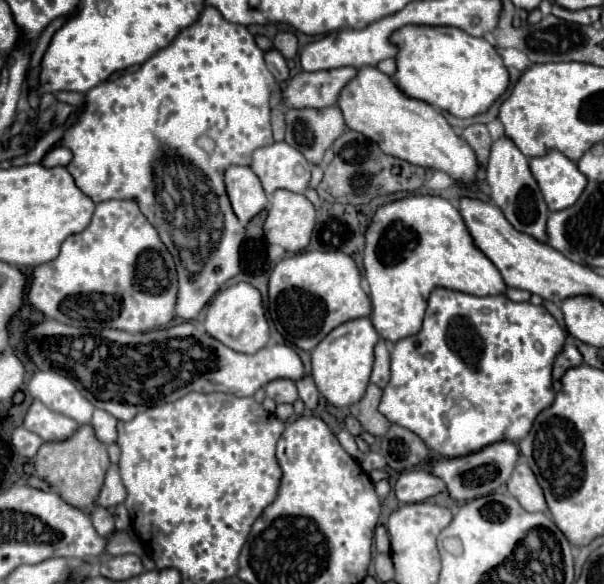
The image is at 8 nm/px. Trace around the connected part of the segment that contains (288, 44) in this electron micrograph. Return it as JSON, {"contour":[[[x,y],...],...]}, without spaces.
{"contour":[[[279,32],[273,38],[273,44],[285,58],[293,58],[297,54],[297,36],[293,32]]]}

